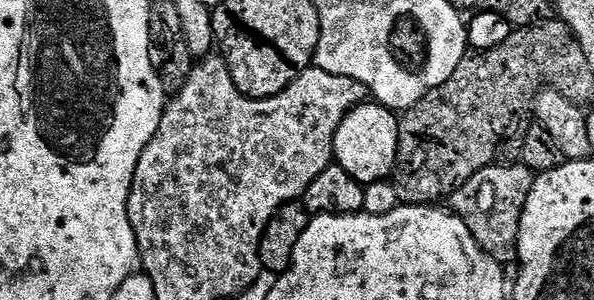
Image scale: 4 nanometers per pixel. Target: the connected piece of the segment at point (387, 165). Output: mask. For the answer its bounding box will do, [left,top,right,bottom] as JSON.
[334,102,399,186]

